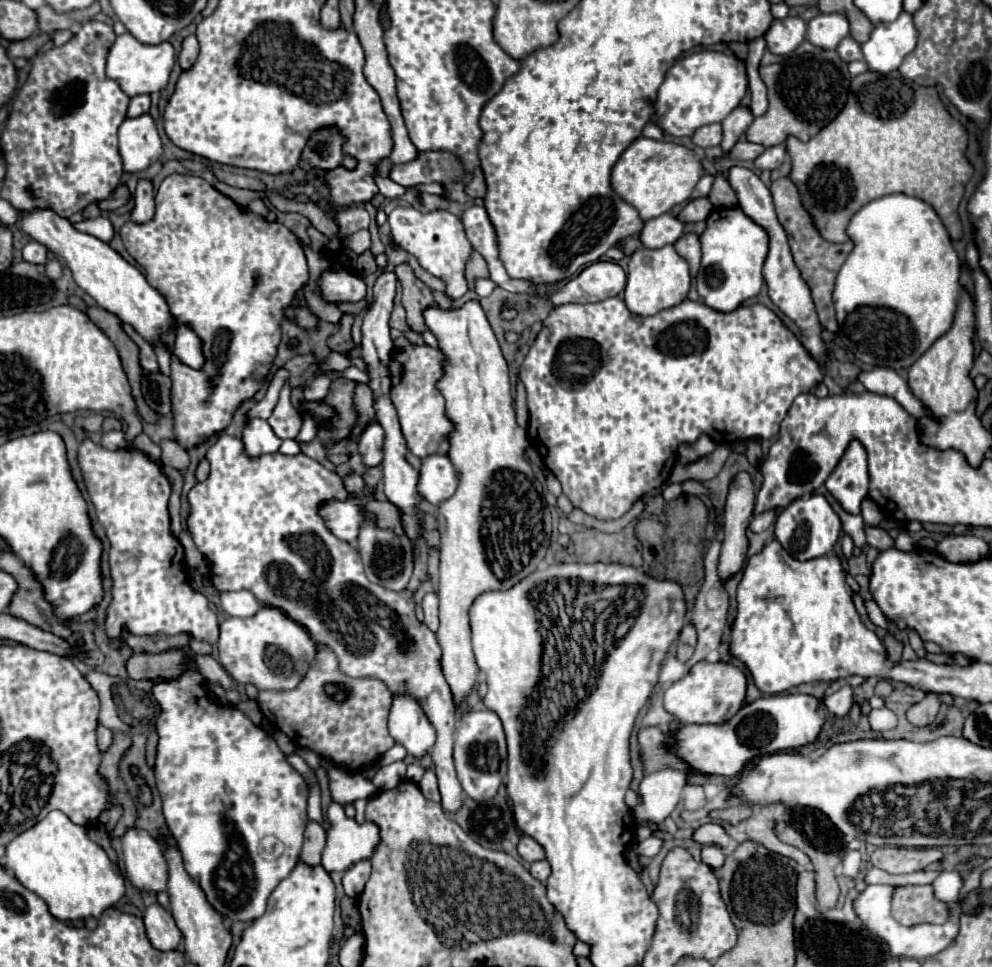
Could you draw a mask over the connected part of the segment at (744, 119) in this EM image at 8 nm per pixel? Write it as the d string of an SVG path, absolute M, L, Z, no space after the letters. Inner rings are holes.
M735 108L723 122L723 142L721 148L725 154L729 154L729 150L737 144L739 136L747 130L747 126L753 122L753 114L749 112L749 108Z

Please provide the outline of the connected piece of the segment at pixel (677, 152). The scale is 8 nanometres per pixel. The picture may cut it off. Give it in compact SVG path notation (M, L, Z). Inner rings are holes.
M641 136L621 154L617 164L613 166L611 186L625 202L629 202L639 212L639 218L645 222L689 200L701 176L703 166L691 148L685 148L677 142Z

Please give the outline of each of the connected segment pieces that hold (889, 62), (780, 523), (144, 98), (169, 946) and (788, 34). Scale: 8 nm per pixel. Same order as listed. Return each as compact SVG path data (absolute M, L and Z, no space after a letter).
M901 12L897 20L875 26L871 38L863 44L863 56L869 70L887 74L897 70L915 46L917 28L913 26L913 16L909 12Z
M811 494L805 498L793 500L787 508L783 508L775 520L775 538L783 544L783 548L799 558L809 560L817 556L825 556L835 546L841 532L841 520L827 502L823 494Z
M149 94L133 96L133 98L131 98L131 104L129 104L129 110L127 110L127 116L129 116L129 118L141 116L141 114L149 112L149 108L151 108L151 96L149 96Z
M151 904L143 914L143 922L147 928L147 938L157 950L177 950L183 940L183 934L167 910L163 910L159 904Z
M787 16L775 20L765 34L767 48L773 54L789 54L805 40L805 34L807 34L807 24L799 16Z

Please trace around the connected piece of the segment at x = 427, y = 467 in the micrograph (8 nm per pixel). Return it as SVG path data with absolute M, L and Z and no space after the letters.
M427 456L419 470L419 492L431 504L441 504L453 496L459 474L447 456Z

